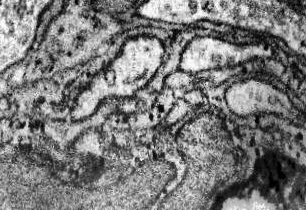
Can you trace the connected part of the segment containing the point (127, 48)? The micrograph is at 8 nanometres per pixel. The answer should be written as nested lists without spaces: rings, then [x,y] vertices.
[[[139,36],[139,38],[131,38],[125,42],[121,54],[105,68],[101,70],[93,82],[77,96],[77,102],[75,102],[75,108],[71,110],[71,116],[73,120],[85,120],[89,116],[95,114],[95,110],[99,108],[99,104],[107,98],[133,98],[133,94],[143,88],[151,78],[153,74],[157,72],[157,68],[161,66],[163,62],[163,44],[157,40],[157,38],[151,38],[151,36]]]

